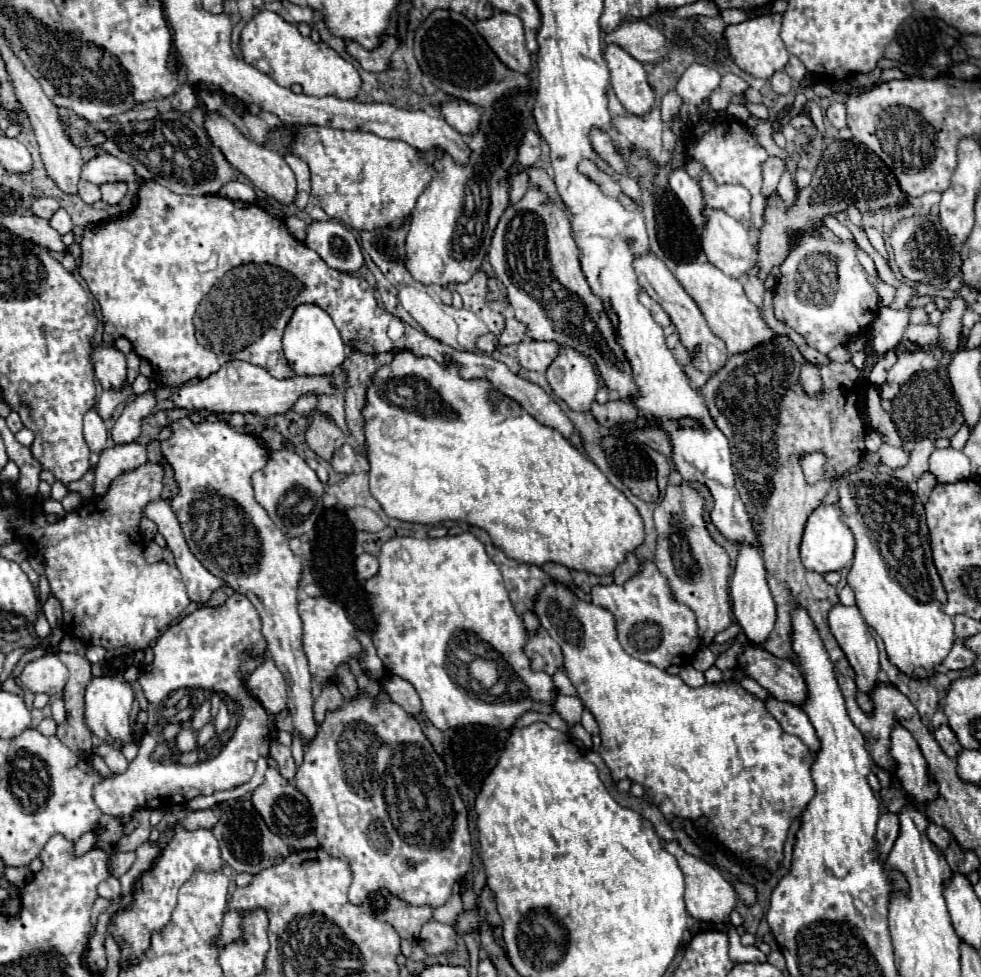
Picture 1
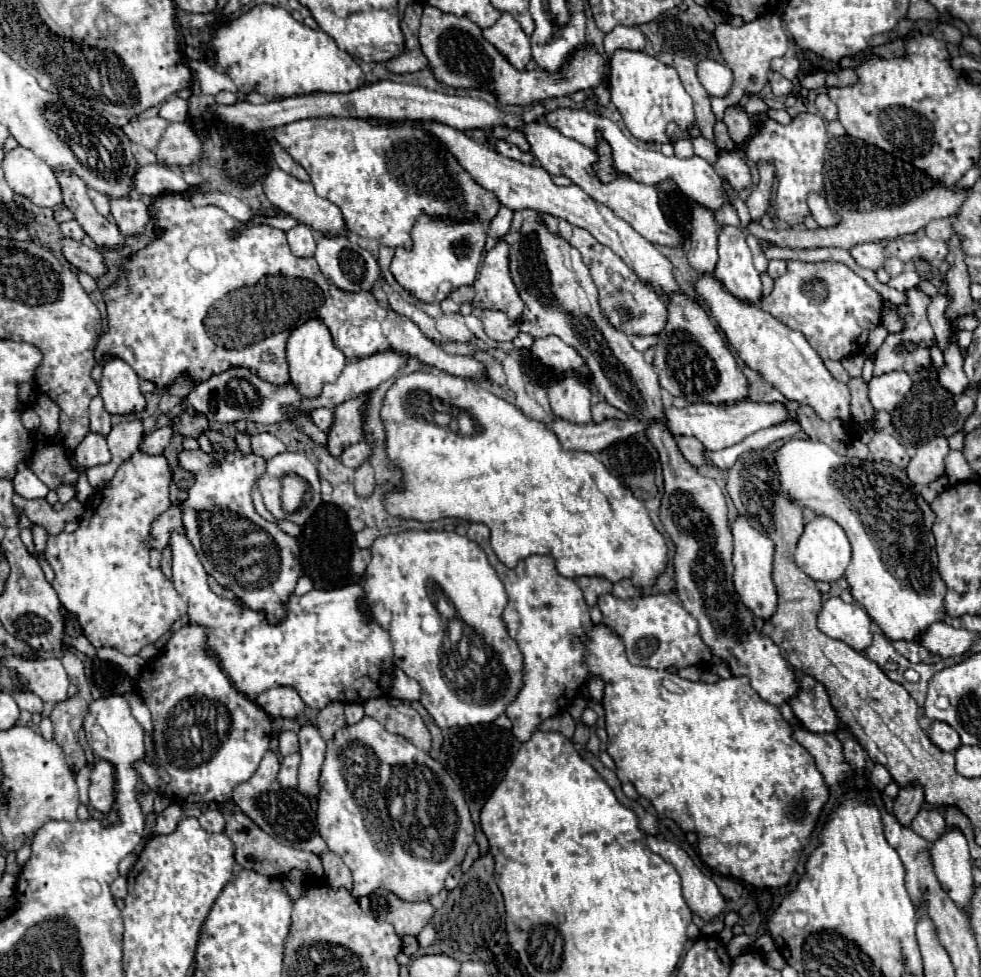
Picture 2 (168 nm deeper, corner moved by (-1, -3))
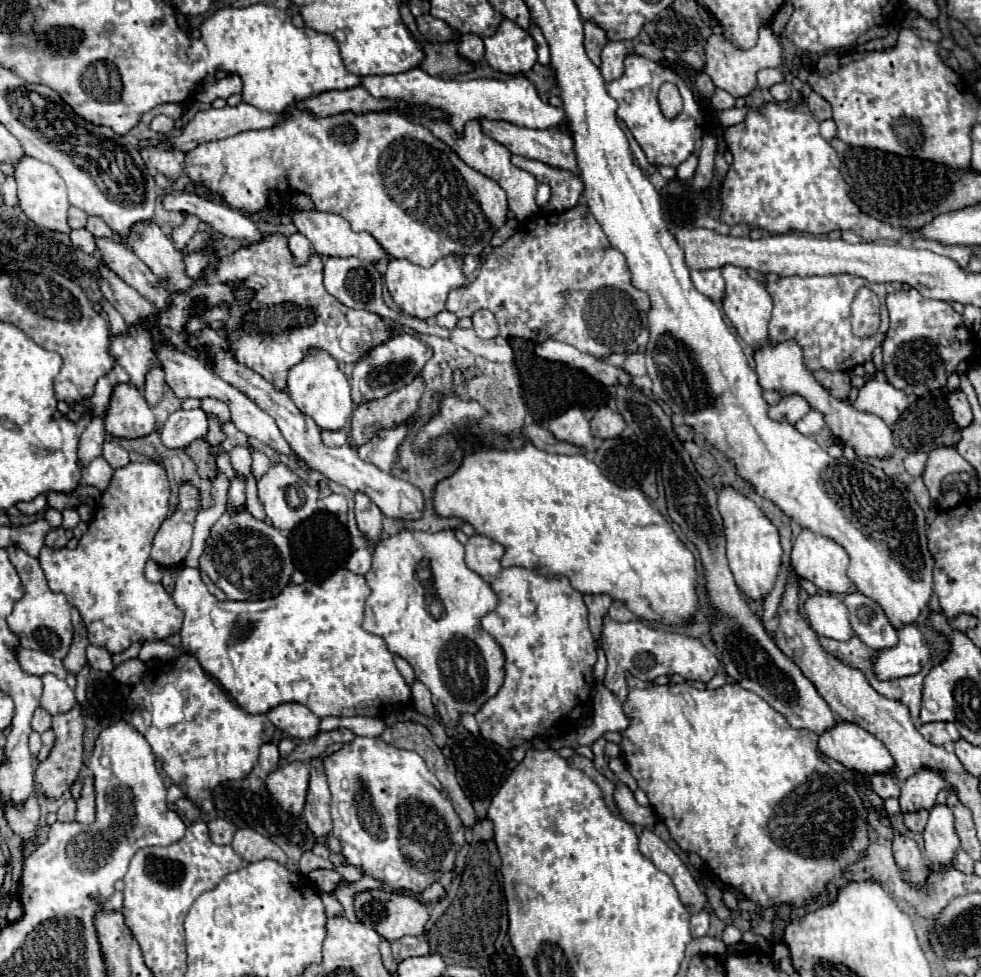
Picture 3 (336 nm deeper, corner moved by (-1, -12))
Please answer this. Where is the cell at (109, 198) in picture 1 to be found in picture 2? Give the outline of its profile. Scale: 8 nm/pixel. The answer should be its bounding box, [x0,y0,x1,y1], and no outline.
[109,195,149,235]

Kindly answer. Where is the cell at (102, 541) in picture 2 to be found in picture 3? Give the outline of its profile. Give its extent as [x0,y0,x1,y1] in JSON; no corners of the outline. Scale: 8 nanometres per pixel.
[39,462,183,654]

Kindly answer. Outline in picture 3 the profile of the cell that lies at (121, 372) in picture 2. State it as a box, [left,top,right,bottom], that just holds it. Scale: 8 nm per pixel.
[105,384,155,438]

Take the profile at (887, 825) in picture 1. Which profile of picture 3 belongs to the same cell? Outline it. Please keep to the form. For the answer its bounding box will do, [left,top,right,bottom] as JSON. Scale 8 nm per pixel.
[899,768,947,810]

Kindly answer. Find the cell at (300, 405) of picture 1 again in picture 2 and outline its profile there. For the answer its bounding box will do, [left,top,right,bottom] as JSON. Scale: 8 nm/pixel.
[311,409,333,431]

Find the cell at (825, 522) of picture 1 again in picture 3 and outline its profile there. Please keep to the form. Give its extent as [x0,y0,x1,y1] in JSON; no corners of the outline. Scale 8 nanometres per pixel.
[787,530,851,594]

